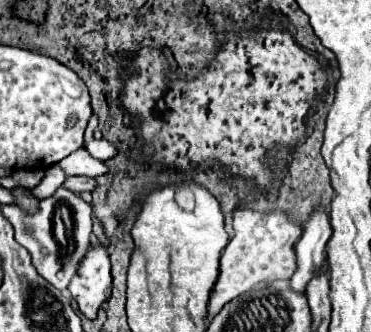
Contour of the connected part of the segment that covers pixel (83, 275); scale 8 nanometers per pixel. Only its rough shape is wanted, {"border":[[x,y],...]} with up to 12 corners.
{"border":[[91,246],[69,284],[83,316],[111,296],[111,264]]}

